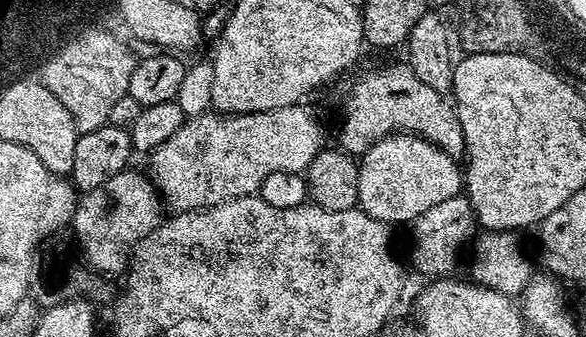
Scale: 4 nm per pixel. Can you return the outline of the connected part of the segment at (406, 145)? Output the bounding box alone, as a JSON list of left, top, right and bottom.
[357,132,463,224]

